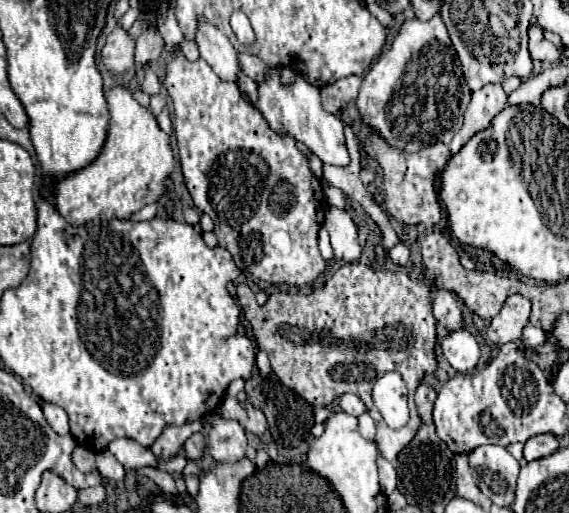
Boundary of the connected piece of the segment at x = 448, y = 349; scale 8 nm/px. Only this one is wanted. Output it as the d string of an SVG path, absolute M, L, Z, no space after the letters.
M465 325L441 339L441 351L455 371L473 371L479 361L479 345Z

